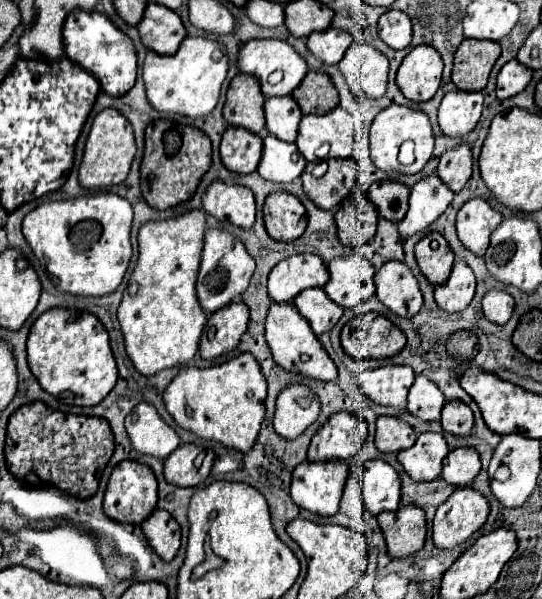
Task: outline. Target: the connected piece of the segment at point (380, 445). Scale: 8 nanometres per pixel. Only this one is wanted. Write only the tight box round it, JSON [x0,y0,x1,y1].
[375,417,415,453]

